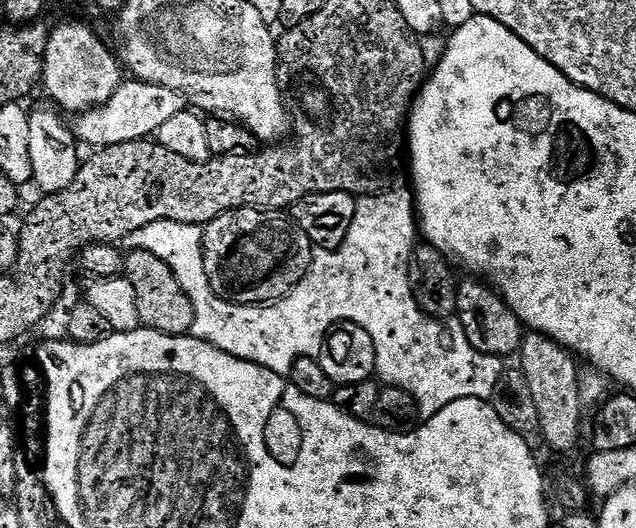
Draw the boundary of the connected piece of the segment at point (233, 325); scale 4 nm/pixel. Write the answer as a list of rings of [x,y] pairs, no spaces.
[[[393,187],[360,198],[345,242],[335,250],[318,252],[305,278],[282,301],[268,305],[232,305],[213,294],[205,278],[200,225],[151,223],[126,237],[123,245],[129,251],[142,249],[157,255],[174,272],[194,304],[192,336],[276,373],[289,375],[298,358],[316,358],[326,332],[340,321],[363,327],[375,343],[376,376],[386,386],[411,394],[422,418],[428,419],[455,399],[492,398],[503,361],[475,351],[461,325],[442,323],[417,306],[407,279],[405,229],[416,230],[418,225],[412,188]]]

